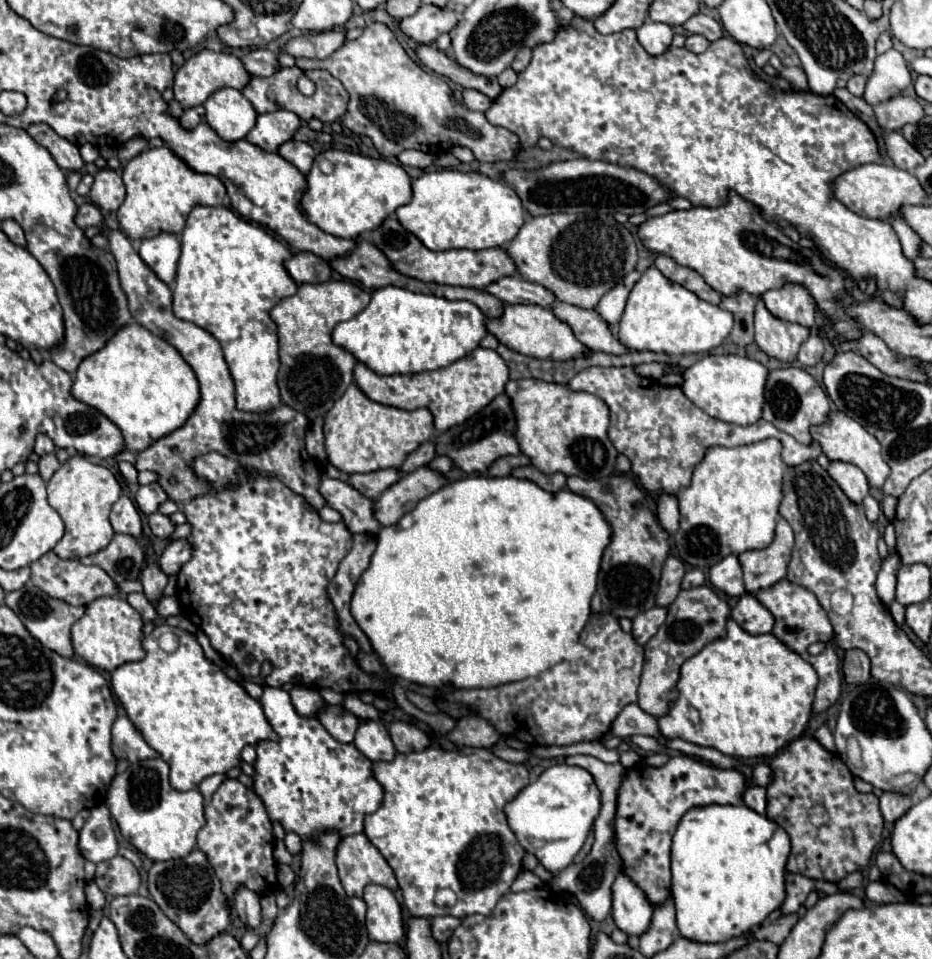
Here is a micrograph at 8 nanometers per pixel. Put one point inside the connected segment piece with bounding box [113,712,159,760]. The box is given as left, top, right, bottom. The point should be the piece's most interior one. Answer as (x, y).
(126, 738)

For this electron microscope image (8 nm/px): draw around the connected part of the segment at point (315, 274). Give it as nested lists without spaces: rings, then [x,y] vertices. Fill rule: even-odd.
[[[297,252],[285,262],[287,272],[295,280],[295,284],[321,284],[331,278],[331,266],[327,260],[311,254]]]

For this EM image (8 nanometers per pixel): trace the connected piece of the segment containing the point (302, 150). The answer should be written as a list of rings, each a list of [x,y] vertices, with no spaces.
[[[289,140],[279,148],[279,154],[291,162],[293,166],[297,166],[299,172],[307,174],[311,168],[311,162],[315,158],[315,150],[307,144],[307,142],[297,142],[297,140]]]

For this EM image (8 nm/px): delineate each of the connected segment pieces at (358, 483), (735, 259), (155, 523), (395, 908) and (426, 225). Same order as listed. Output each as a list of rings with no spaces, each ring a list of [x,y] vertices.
[[[387,468],[387,470],[375,470],[367,474],[349,474],[347,484],[351,484],[355,490],[359,490],[363,496],[377,500],[383,490],[387,490],[391,484],[395,484],[401,478],[399,470]]]
[[[729,192],[727,202],[717,206],[717,208],[695,206],[689,210],[671,210],[671,212],[661,214],[661,216],[647,218],[637,228],[637,236],[643,242],[643,246],[649,248],[651,252],[671,256],[677,264],[683,264],[683,266],[699,272],[703,276],[703,280],[723,296],[729,296],[737,290],[745,290],[753,296],[761,296],[765,290],[779,288],[785,282],[803,284],[811,292],[811,296],[815,298],[815,304],[819,304],[819,308],[825,312],[825,316],[833,322],[833,328],[835,328],[839,338],[853,340],[853,338],[861,336],[861,328],[855,324],[855,320],[843,312],[839,314],[839,310],[843,310],[843,296],[845,296],[845,284],[843,284],[841,270],[827,264],[815,248],[803,248],[797,242],[791,242],[781,230],[777,230],[773,224],[763,220],[759,210],[751,202],[743,200],[735,192]]]
[[[153,512],[149,516],[149,526],[151,526],[151,532],[165,542],[169,542],[171,534],[175,532],[175,524],[171,522],[171,518],[165,514],[159,514],[159,512]]]
[[[369,884],[363,892],[363,900],[367,904],[365,926],[369,938],[377,942],[401,942],[405,936],[405,924],[393,890],[379,884]]]
[[[459,170],[425,172],[411,182],[413,198],[395,210],[405,230],[413,232],[429,250],[483,250],[511,242],[523,226],[523,208],[515,190],[489,176]]]

